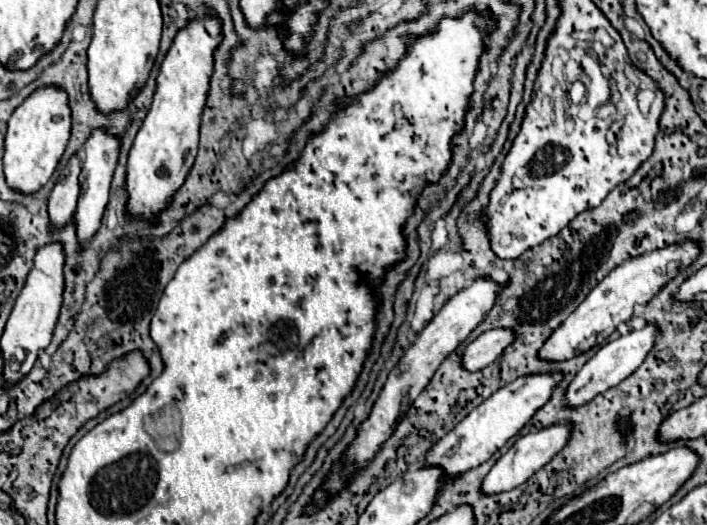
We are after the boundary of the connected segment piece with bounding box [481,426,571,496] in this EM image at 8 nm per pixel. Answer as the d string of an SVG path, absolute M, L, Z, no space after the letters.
M551 426L545 430L533 430L527 436L517 438L517 442L493 464L489 474L483 478L481 492L493 496L517 488L521 482L529 480L541 466L545 466L567 444L569 436L571 436L571 426Z

